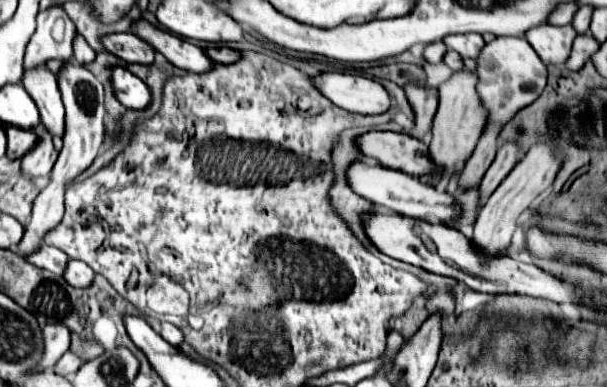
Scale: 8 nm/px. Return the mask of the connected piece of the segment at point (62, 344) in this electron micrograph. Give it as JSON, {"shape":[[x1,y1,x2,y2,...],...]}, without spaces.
{"shape":[[45,326,43,328,43,336,45,336,45,350,43,350,43,360,39,362,39,370,45,368,53,368,55,362,59,362,59,358,69,350,69,336,71,332,67,330,67,326]]}

